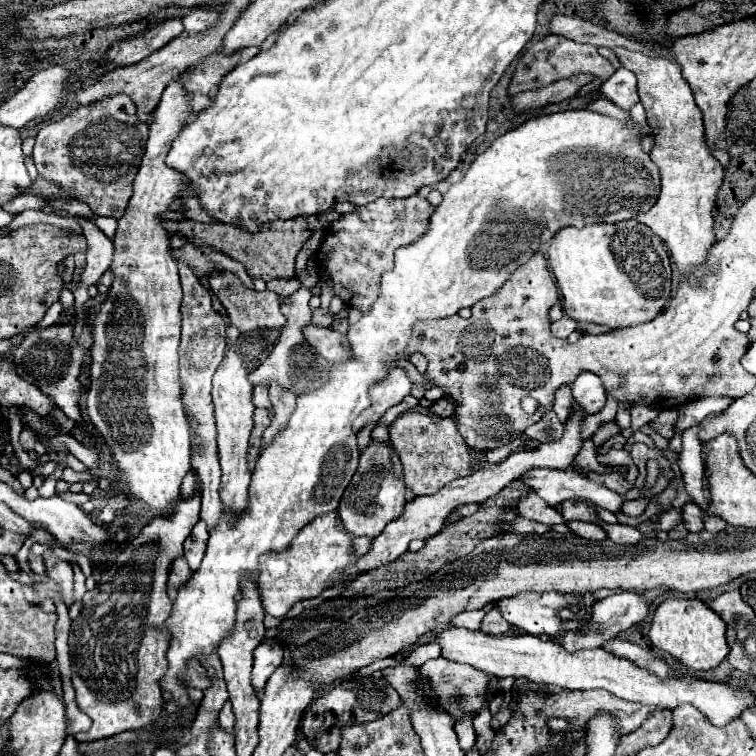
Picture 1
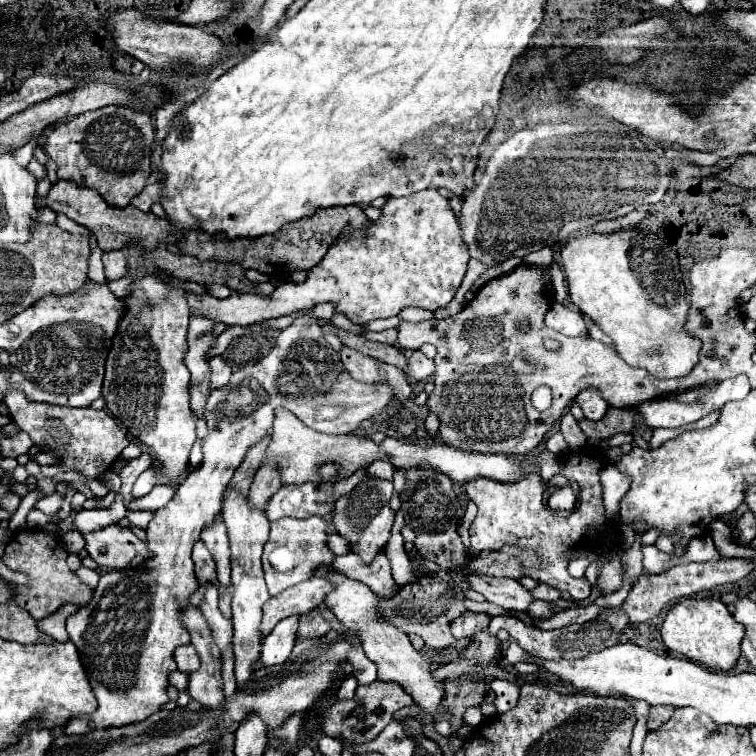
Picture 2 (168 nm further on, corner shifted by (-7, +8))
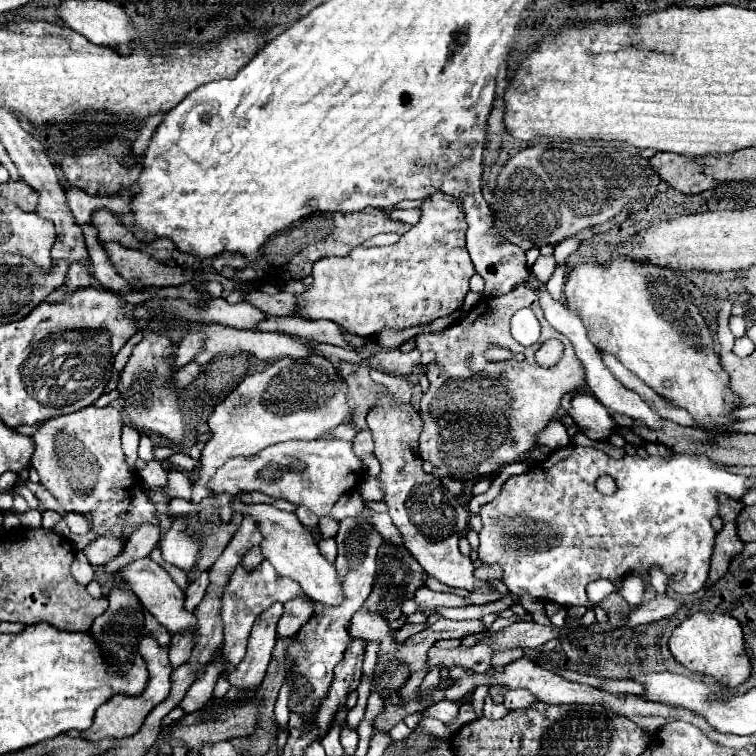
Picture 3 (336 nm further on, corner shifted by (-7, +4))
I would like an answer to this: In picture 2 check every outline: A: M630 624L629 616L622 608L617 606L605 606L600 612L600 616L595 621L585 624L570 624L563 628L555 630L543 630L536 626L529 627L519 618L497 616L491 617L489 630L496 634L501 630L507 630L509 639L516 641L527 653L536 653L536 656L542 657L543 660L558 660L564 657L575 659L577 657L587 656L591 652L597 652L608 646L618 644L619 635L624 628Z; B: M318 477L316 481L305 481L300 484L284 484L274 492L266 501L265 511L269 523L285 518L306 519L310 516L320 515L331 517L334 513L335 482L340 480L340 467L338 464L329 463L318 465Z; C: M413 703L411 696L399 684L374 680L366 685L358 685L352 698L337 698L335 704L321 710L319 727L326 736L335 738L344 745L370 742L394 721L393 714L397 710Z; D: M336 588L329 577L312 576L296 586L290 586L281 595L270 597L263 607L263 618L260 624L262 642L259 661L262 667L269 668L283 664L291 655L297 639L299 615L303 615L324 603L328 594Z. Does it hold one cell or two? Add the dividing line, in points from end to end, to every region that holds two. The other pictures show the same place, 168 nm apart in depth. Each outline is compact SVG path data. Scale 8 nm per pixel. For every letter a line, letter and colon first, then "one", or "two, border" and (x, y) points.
A: one
B: one
C: one
D: two, border (298, 615), (284, 617), (262, 637)

